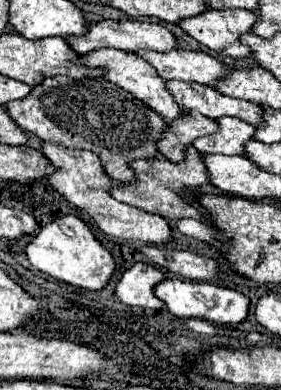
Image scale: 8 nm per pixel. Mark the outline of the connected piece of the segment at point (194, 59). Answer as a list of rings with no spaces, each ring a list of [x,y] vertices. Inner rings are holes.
[[[139,50],[139,54],[159,72],[165,80],[181,80],[195,82],[205,86],[215,86],[223,80],[231,68],[219,62],[217,58],[205,52],[187,52],[187,50],[171,50],[171,52],[153,52]]]

